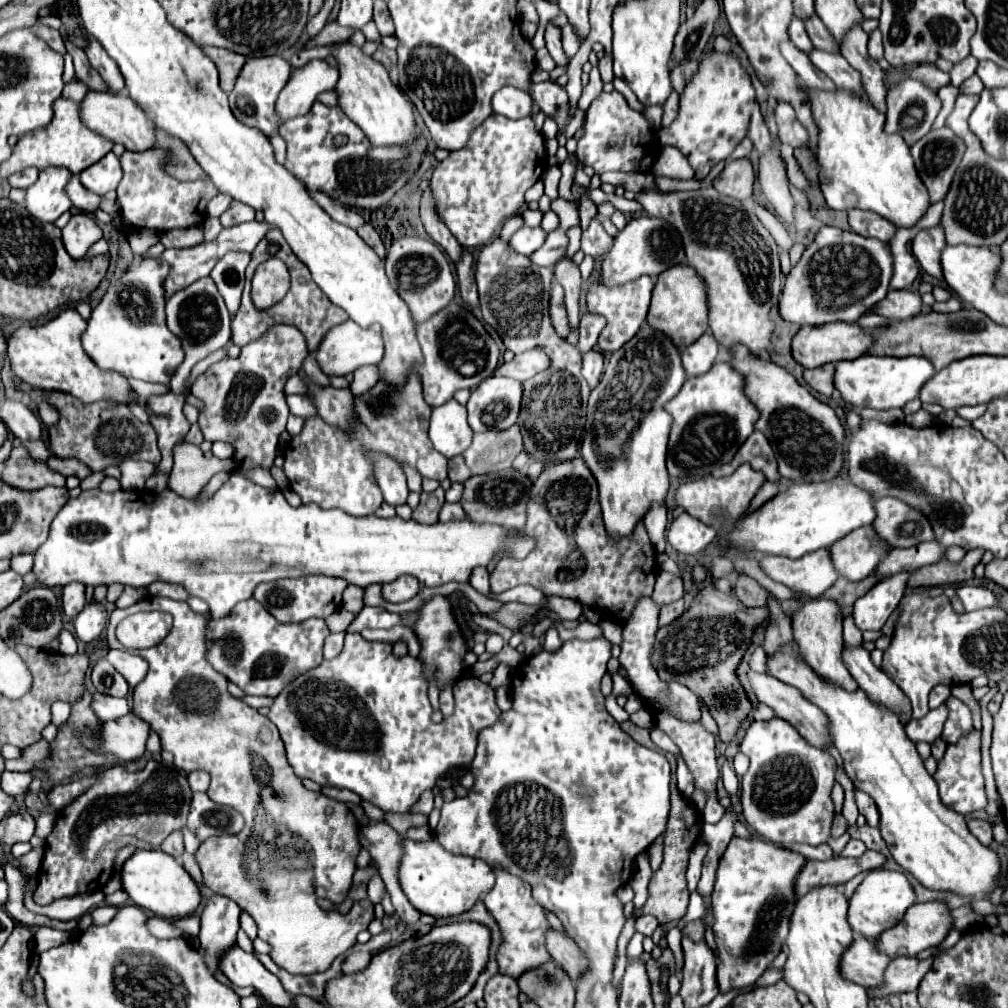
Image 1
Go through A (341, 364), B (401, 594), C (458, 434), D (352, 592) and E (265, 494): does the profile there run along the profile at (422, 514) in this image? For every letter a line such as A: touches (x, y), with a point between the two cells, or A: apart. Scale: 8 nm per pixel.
A: apart
B: apart
C: apart
D: apart
E: touches (424, 523)

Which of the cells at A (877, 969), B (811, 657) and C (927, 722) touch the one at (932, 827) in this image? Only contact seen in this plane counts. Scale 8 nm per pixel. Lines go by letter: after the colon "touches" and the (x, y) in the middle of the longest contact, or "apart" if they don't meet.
A: apart
B: touches (818, 673)
C: touches (907, 735)

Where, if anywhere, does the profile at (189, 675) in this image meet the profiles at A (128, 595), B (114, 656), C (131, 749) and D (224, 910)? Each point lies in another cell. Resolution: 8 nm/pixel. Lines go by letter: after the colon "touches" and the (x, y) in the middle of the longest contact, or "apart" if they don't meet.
A: touches (133, 604)
B: touches (147, 670)
C: touches (142, 719)
D: touches (230, 899)

